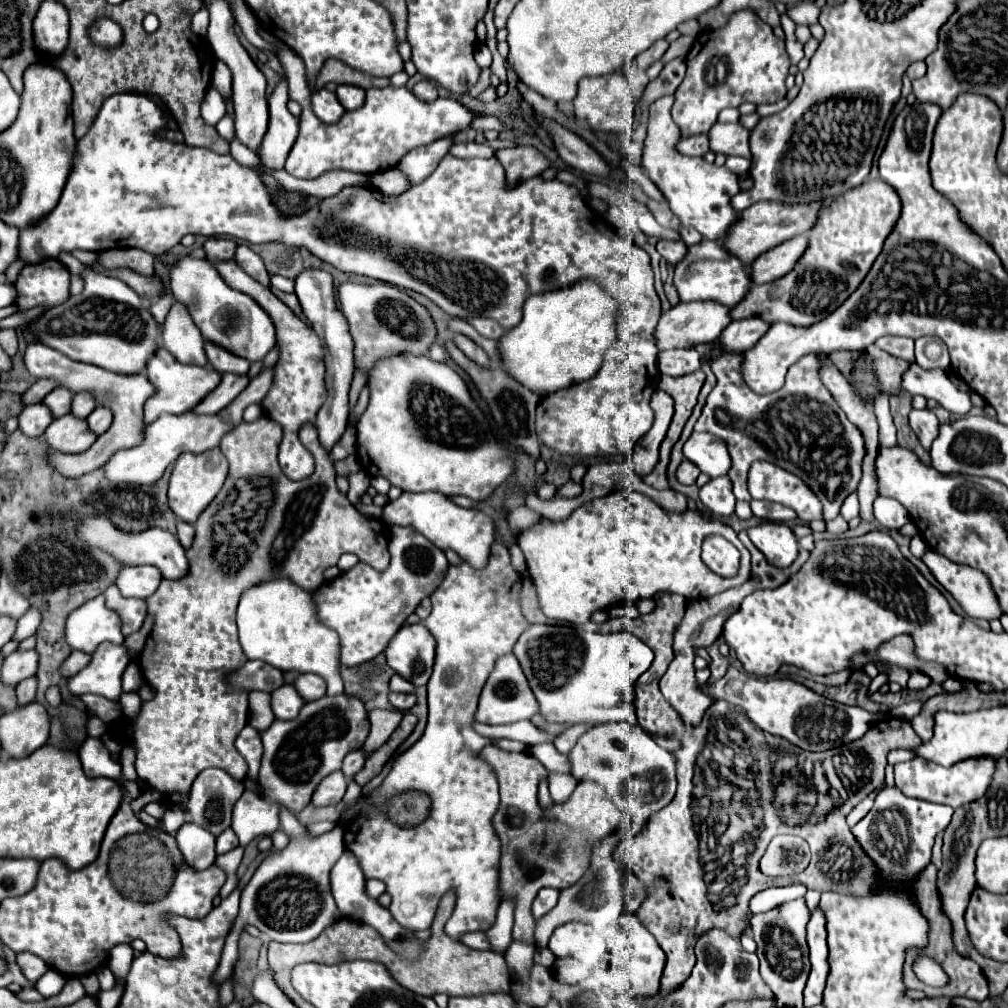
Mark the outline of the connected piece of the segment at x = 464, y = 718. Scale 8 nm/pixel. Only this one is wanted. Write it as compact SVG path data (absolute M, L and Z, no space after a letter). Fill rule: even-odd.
M493 544L489 564L483 570L475 570L469 564L461 566L449 566L449 572L445 574L441 586L431 594L431 614L423 624L437 640L437 656L435 656L435 668L431 674L431 680L427 684L429 692L429 720L423 736L419 742L415 742L409 750L405 750L401 756L395 758L391 772L383 780L381 786L373 788L369 792L371 810L367 814L359 814L347 822L341 824L343 828L343 840L345 848L355 854L365 878L375 878L387 884L387 892L391 896L391 914L395 920L405 926L407 930L427 930L433 924L437 904L441 896L449 890L455 894L455 910L451 918L445 924L445 934L459 940L463 932L485 932L495 922L495 912L499 906L497 896L497 882L499 882L499 838L491 826L491 816L495 814L499 806L499 792L497 792L497 778L495 770L483 762L479 756L485 746L491 746L493 742L489 738L479 736L473 728L473 714L479 698L479 690L483 688L483 682L487 680L495 660L501 654L509 654L521 632L527 628L527 620L521 614L519 608L519 588L521 578L513 570L509 562L507 546ZM417 790L425 792L431 798L431 812L429 816L413 826L413 828L401 828L389 820L385 812L379 808L385 806L385 802L401 792Z

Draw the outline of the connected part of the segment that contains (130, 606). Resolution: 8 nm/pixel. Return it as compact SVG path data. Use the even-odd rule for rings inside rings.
M109 586L105 592L105 602L111 610L115 610L119 616L121 616L121 622L123 622L123 634L129 636L133 632L137 632L147 616L145 612L145 602L139 600L139 598L123 598L117 590L117 586Z

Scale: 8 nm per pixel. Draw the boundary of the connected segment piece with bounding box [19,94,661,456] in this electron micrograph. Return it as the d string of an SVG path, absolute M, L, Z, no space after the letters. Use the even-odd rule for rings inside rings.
M115 94L107 98L89 132L77 142L73 170L59 204L41 222L21 230L19 260L25 264L39 264L45 258L57 258L61 250L73 252L75 248L91 252L109 248L169 252L185 234L233 236L251 244L279 240L307 248L341 272L369 276L419 292L453 318L467 320L479 314L497 320L503 330L511 330L519 324L527 296L561 290L581 280L597 280L599 286L621 304L617 338L607 348L603 364L593 378L539 402L535 422L539 442L559 456L615 456L631 452L637 440L653 426L655 416L649 400L659 378L659 350L653 330L661 316L661 304L653 288L651 260L635 242L621 238L601 214L595 216L575 186L535 176L507 190L505 171L495 157L459 159L447 154L427 180L411 186L399 196L387 196L375 188L347 186L337 198L319 202L303 216L285 218L271 204L259 172L239 166L229 154L219 156L207 148L191 148L187 144L157 138L165 122L163 110L145 94ZM345 200L349 204L341 206Z

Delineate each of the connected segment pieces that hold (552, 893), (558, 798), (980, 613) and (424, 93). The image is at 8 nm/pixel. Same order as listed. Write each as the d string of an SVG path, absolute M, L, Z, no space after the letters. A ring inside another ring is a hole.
M543 888L533 902L533 916L541 918L541 914L547 914L557 904L557 900L559 900L559 890Z
M551 774L549 776L549 792L555 804L563 804L575 790L577 780L571 774Z
M927 550L925 556L921 558L927 568L931 570L931 574L935 576L935 580L961 604L961 608L965 610L965 614L969 618L983 618L983 620L995 620L999 618L1003 612L995 600L995 594L991 590L991 584L987 582L987 576L971 566L961 566L961 564L953 564L949 562L945 556L941 554L935 554L933 550Z
M423 80L423 82L415 84L413 94L415 94L419 100L423 100L423 102L433 102L433 100L437 100L437 88L435 88L435 84L429 82L429 80Z

